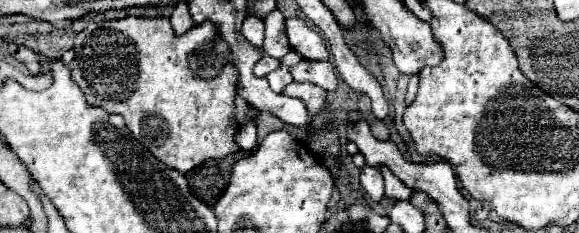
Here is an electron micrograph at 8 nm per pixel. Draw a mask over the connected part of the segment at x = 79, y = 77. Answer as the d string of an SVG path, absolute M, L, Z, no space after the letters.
M128 16L124 20L112 22L94 22L88 24L84 32L76 36L76 58L70 64L74 82L82 88L86 102L90 106L104 108L106 112L116 112L124 118L126 126L134 134L134 138L148 148L160 162L166 166L186 174L192 168L200 166L206 160L222 160L240 148L234 142L234 134L238 132L238 122L234 120L234 98L236 98L236 68L226 64L222 72L212 80L198 80L188 68L188 52L196 48L196 44L214 42L220 54L228 54L228 46L218 36L214 24L192 26L184 36L172 34L170 20L166 18L136 18Z

